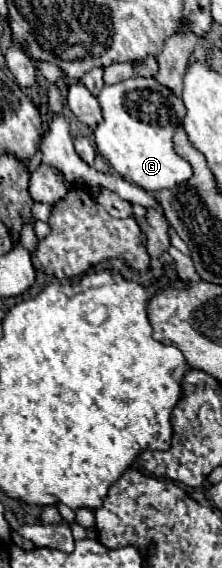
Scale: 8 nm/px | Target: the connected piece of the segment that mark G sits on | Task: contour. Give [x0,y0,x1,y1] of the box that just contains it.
[95,77,191,193]

